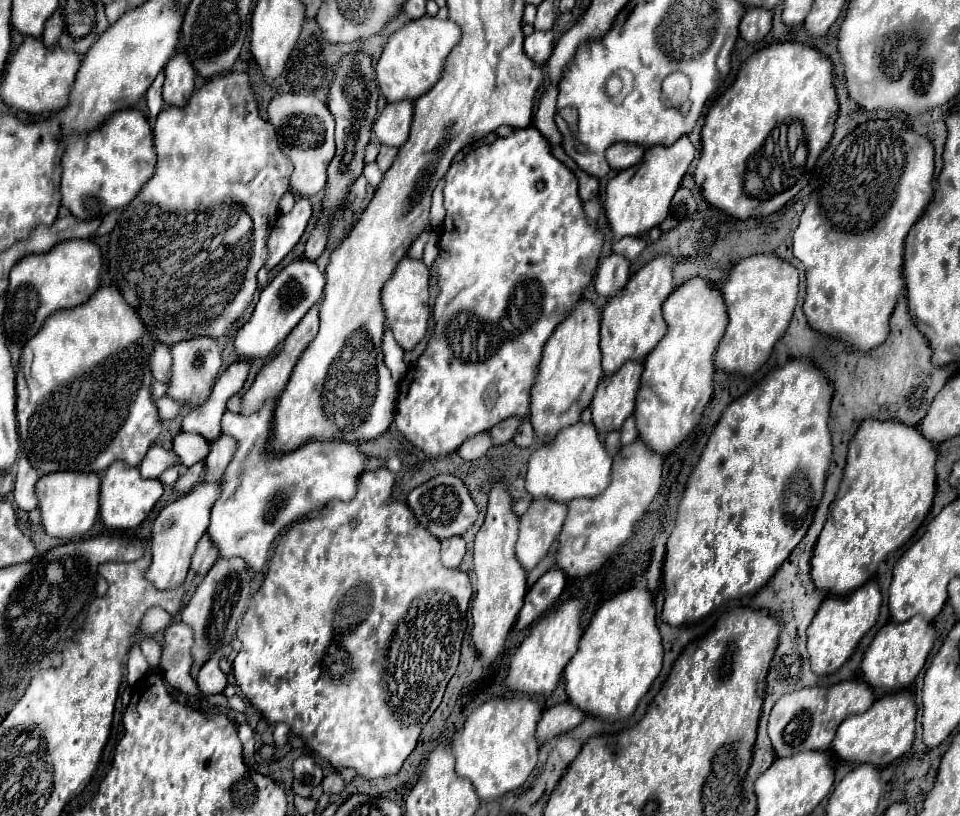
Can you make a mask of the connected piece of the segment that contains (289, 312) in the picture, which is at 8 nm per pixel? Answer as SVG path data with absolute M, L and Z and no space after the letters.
M294 259L288 263L272 283L260 293L260 301L250 317L250 321L238 329L234 337L234 347L238 351L238 359L266 359L270 357L278 345L288 337L288 333L300 323L300 319L308 313L308 309L322 299L326 277L318 269L318 265L310 259Z

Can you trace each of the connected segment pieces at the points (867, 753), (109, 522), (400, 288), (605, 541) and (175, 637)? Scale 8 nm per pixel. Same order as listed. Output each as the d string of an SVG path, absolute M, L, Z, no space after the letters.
M896 691L890 695L884 695L872 703L872 707L866 713L846 717L842 725L836 731L836 737L832 741L834 753L842 761L850 763L870 763L876 767L886 767L894 759L902 757L912 749L914 741L914 719L916 719L916 703L910 691Z
M116 461L102 475L100 519L108 529L116 529L116 531L134 529L148 517L156 501L162 497L162 493L164 493L164 487L158 479L144 479L138 467L128 467L122 461Z
M404 257L400 261L400 265L396 267L392 279L388 281L388 285L384 285L384 313L386 313L386 321L390 323L396 341L400 343L400 347L404 351L412 351L416 347L416 343L426 335L428 331L428 319L430 319L430 289L428 289L428 279L430 279L430 271L422 261Z
M640 439L622 447L614 455L610 485L592 499L576 499L568 503L568 517L564 521L556 563L568 577L586 577L598 571L606 559L634 533L634 525L644 517L648 505L660 491L662 457L652 453Z
M172 623L168 625L166 633L164 633L164 645L162 645L162 671L164 671L164 679L188 693L194 695L198 693L196 681L192 681L190 677L190 667L192 667L192 649L194 637L192 637L192 629L184 623Z

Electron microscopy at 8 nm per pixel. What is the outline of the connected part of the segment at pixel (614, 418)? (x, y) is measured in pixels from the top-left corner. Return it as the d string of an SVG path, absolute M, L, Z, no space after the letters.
M628 361L614 375L604 377L592 399L592 423L598 433L618 431L634 411L642 363Z

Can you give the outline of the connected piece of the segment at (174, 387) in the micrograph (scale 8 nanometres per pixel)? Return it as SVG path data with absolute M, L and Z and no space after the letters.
M196 337L196 339L190 339L190 341L176 343L172 347L172 377L168 381L166 395L170 395L172 399L186 403L190 407L202 407L204 401L212 393L220 365L222 365L222 357L220 357L220 349L218 349L216 339Z

